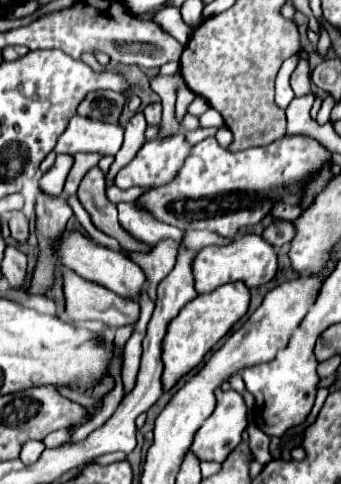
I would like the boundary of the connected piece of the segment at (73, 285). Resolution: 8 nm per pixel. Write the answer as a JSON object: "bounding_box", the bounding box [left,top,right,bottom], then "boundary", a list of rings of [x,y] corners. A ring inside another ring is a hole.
{"bounding_box":[63,269,139,327],"boundary":[[[71,269],[63,271],[63,293],[65,293],[65,313],[71,321],[99,321],[109,327],[121,327],[121,325],[137,323],[139,319],[137,301],[123,299],[121,295],[107,291],[107,287],[99,287],[99,283],[91,283],[75,275],[75,271]]]}

